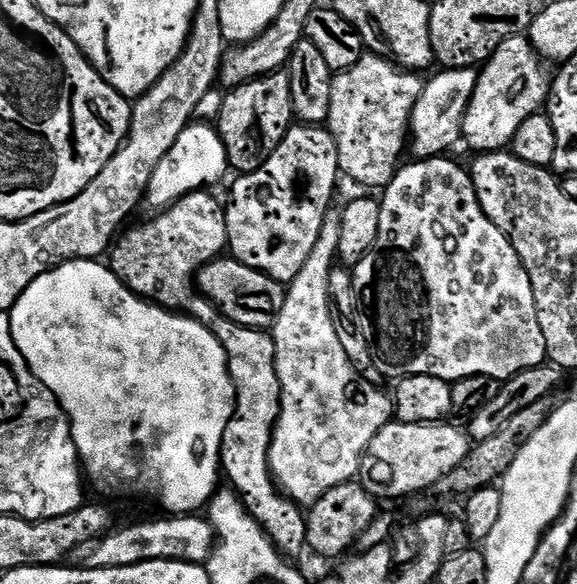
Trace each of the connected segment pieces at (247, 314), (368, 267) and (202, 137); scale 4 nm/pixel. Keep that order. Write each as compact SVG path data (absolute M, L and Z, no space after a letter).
M217 258L211 260L196 273L196 287L224 315L247 328L268 330L275 325L278 314L282 314L285 285L274 278L246 266L238 259Z
M416 158L399 169L388 186L379 197L380 221L378 222L378 238L374 238L374 246L362 258L362 262L354 265L352 281L356 295L356 315L360 318L360 329L366 334L366 342L370 346L370 354L374 358L376 368L381 377L396 376L433 376L449 382L455 382L471 376L489 376L498 381L510 380L522 370L530 370L534 366L548 360L546 338L542 338L542 326L538 326L538 314L534 306L534 290L530 286L530 274L522 266L514 246L486 218L482 206L476 197L472 178L467 167L459 168L452 158Z
M193 122L182 134L178 134L178 142L170 146L170 150L154 166L154 174L148 183L146 204L152 210L163 210L174 201L180 200L186 194L207 189L208 184L216 184L224 175L229 175L230 169L226 158L226 146L222 142L219 131L208 124Z

